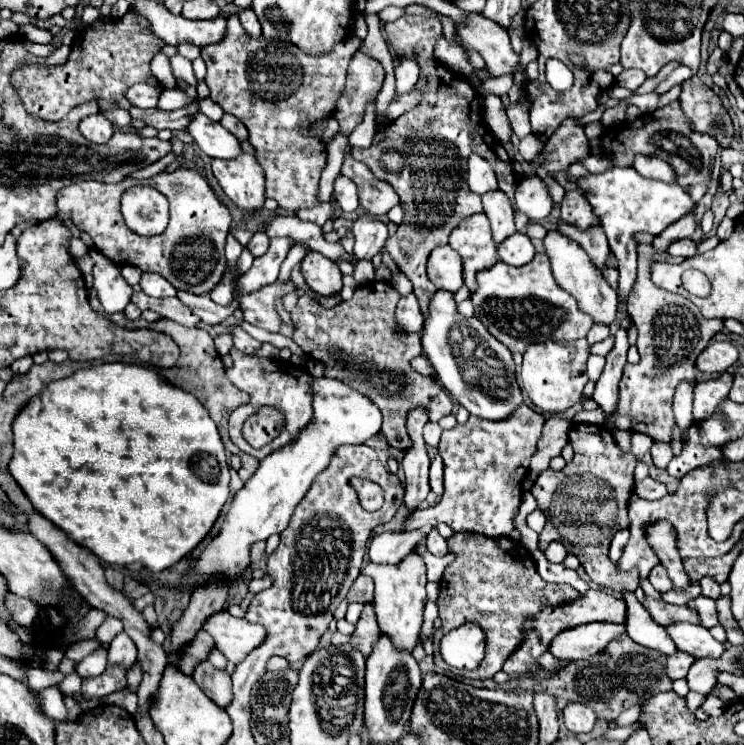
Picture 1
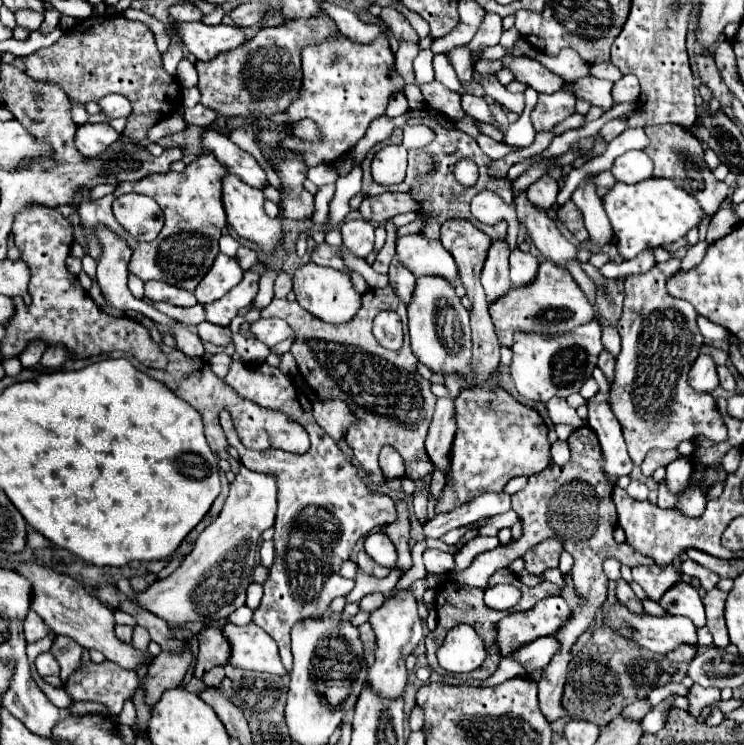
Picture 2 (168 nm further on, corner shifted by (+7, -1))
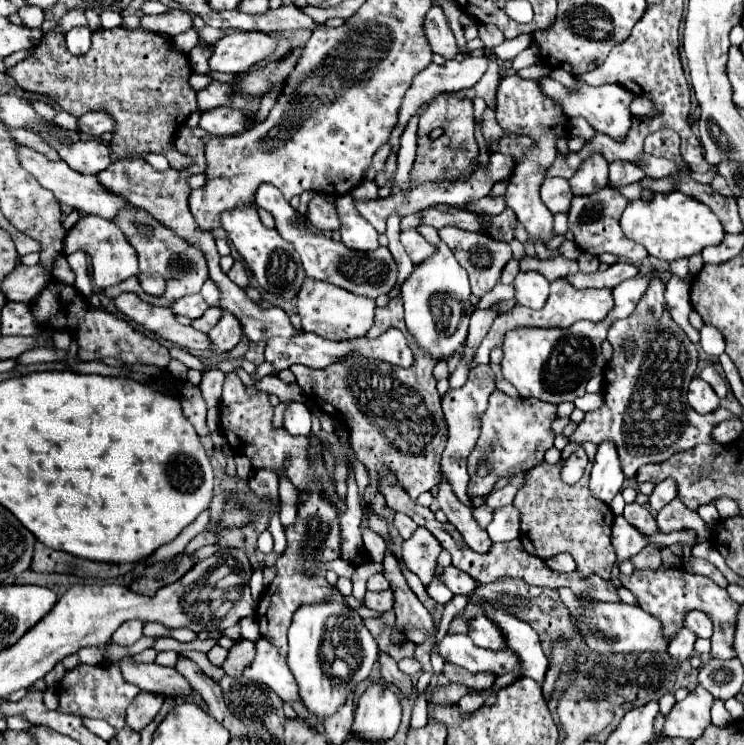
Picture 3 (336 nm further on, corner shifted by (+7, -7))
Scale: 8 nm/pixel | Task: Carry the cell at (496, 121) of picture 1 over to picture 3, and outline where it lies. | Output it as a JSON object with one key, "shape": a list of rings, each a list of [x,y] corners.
{"shape":[[[542,77],[542,79],[538,79],[538,83],[540,83],[542,93],[546,97],[550,97],[552,101],[556,101],[568,117],[584,117],[596,131],[606,133],[614,139],[620,139],[620,137],[626,135],[626,131],[630,127],[630,121],[632,121],[628,101],[632,101],[634,93],[624,89],[622,85],[598,85],[598,87],[594,87],[594,85],[576,81],[576,89],[568,89],[552,77]]]}

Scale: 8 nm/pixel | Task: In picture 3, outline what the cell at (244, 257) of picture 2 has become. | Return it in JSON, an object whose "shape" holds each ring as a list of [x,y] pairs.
{"shape":[[[234,261],[228,277],[230,277],[238,287],[242,287],[242,289],[248,285],[248,275],[246,275],[246,269],[244,269],[244,265],[242,265],[240,261]]]}

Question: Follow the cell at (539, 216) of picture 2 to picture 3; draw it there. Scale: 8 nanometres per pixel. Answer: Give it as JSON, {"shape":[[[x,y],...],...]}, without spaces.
{"shape":[[[512,75],[512,77],[502,77],[498,85],[496,119],[502,129],[510,133],[528,135],[536,141],[536,149],[526,153],[524,161],[514,167],[514,173],[510,177],[510,185],[506,191],[506,205],[516,213],[518,221],[526,227],[532,239],[540,239],[542,243],[548,243],[554,237],[554,217],[542,203],[538,189],[544,181],[544,169],[556,157],[556,137],[566,135],[566,129],[560,129],[556,125],[568,125],[568,117],[562,113],[560,105],[556,105],[552,99],[540,93],[540,87],[536,81],[526,81],[526,79]]]}

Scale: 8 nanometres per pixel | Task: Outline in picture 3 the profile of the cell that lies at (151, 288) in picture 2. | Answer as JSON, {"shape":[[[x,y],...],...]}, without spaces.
{"shape":[[[186,295],[186,297],[182,297],[182,299],[176,299],[176,301],[172,301],[172,305],[170,305],[170,311],[172,313],[178,313],[178,315],[186,315],[188,319],[196,319],[196,317],[200,317],[204,311],[208,309],[208,305],[206,305],[206,301],[202,299],[202,295]]]}

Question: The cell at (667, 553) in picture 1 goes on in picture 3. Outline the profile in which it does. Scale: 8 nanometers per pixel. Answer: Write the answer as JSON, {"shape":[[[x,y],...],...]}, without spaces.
{"shape":[[[688,611],[684,617],[684,627],[688,627],[698,637],[710,639],[710,635],[712,635],[712,623],[702,611]]]}

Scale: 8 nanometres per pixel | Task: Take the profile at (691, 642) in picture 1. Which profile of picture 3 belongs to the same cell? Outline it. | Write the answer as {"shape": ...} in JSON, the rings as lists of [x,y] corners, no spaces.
{"shape":[[[568,587],[556,589],[570,615],[578,617],[578,631],[588,643],[590,649],[598,653],[642,653],[642,651],[666,651],[670,637],[664,635],[664,629],[656,617],[642,611],[638,605],[626,603],[598,603],[594,609],[580,609],[576,595]]]}

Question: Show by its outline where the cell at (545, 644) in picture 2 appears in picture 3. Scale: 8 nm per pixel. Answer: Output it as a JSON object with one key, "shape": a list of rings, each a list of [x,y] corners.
{"shape":[[[446,635],[440,643],[440,655],[470,673],[490,671],[496,675],[512,673],[514,677],[520,677],[520,659],[512,649],[482,649],[474,645],[468,635]]]}

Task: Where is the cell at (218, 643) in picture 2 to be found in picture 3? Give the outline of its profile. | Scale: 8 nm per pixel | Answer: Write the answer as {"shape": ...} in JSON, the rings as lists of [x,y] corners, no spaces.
{"shape":[[[242,639],[242,641],[234,641],[232,649],[228,651],[228,657],[224,661],[224,669],[226,669],[226,675],[232,675],[232,677],[240,677],[244,667],[250,665],[252,657],[254,657],[254,641],[248,641],[248,639]]]}

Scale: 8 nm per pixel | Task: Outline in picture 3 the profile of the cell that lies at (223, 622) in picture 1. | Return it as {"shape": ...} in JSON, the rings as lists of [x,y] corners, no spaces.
{"shape":[[[262,637],[256,641],[256,657],[244,669],[244,677],[252,679],[252,681],[266,683],[284,701],[298,701],[300,699],[294,675],[290,673],[286,659],[280,657],[276,647]]]}

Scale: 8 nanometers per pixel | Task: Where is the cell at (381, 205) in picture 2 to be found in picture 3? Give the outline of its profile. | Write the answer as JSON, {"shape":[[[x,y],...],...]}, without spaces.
{"shape":[[[434,205],[428,209],[418,211],[420,221],[424,225],[432,225],[436,229],[444,227],[444,225],[454,225],[460,229],[468,229],[468,231],[480,231],[480,219],[470,213],[470,211],[462,211],[458,207],[450,207],[450,205]]]}

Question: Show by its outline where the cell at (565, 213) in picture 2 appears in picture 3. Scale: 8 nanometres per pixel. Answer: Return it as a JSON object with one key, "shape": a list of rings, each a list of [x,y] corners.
{"shape":[[[604,187],[598,193],[594,193],[594,197],[572,197],[572,207],[568,213],[568,227],[574,233],[576,245],[580,245],[584,253],[590,253],[594,257],[602,253],[612,253],[630,263],[644,261],[648,257],[648,251],[642,245],[628,241],[624,233],[620,233],[618,221],[626,203],[628,201],[614,187]]]}

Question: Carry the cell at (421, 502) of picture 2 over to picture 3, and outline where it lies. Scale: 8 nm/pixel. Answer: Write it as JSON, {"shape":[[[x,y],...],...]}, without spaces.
{"shape":[[[418,527],[412,537],[402,545],[402,559],[406,567],[416,573],[426,587],[432,581],[440,549],[440,543],[426,527]]]}

